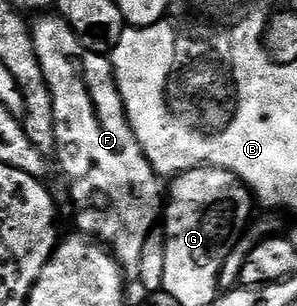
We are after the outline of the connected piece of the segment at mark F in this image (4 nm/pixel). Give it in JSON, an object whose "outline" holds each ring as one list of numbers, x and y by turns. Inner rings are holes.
{"outline":[[51,16,36,17,39,19,33,22,31,35,37,60,41,60,41,68,45,72,45,80,53,96,54,153,59,154,59,162,67,173,68,184,71,185,71,202,75,205,78,233,98,239,117,259,126,281,132,284,138,283,141,251,145,248,145,240,149,232,156,229,158,222,155,221,158,218,160,221,161,211,165,206,164,183,149,164,133,128,127,122,125,104,121,100,115,83,115,73,111,67,110,57,89,52,89,48,85,48,85,44,77,40,77,36,67,27,62,18,47,17]]}

